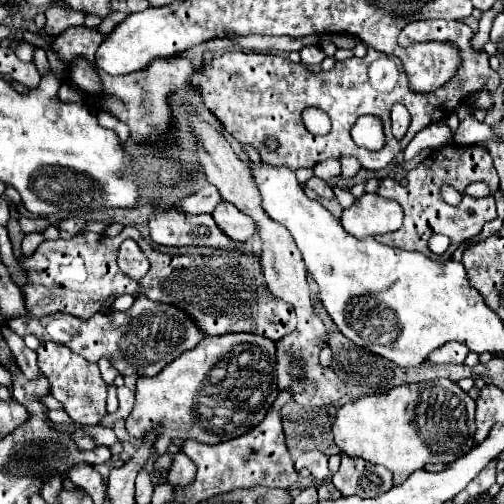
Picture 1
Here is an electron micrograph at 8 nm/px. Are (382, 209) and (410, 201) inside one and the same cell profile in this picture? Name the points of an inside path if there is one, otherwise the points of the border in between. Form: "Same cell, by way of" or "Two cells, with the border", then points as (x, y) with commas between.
Two cells, with the border (376, 193), (383, 198), (398, 202), (404, 212), (403, 223), (399, 230), (376, 237)

